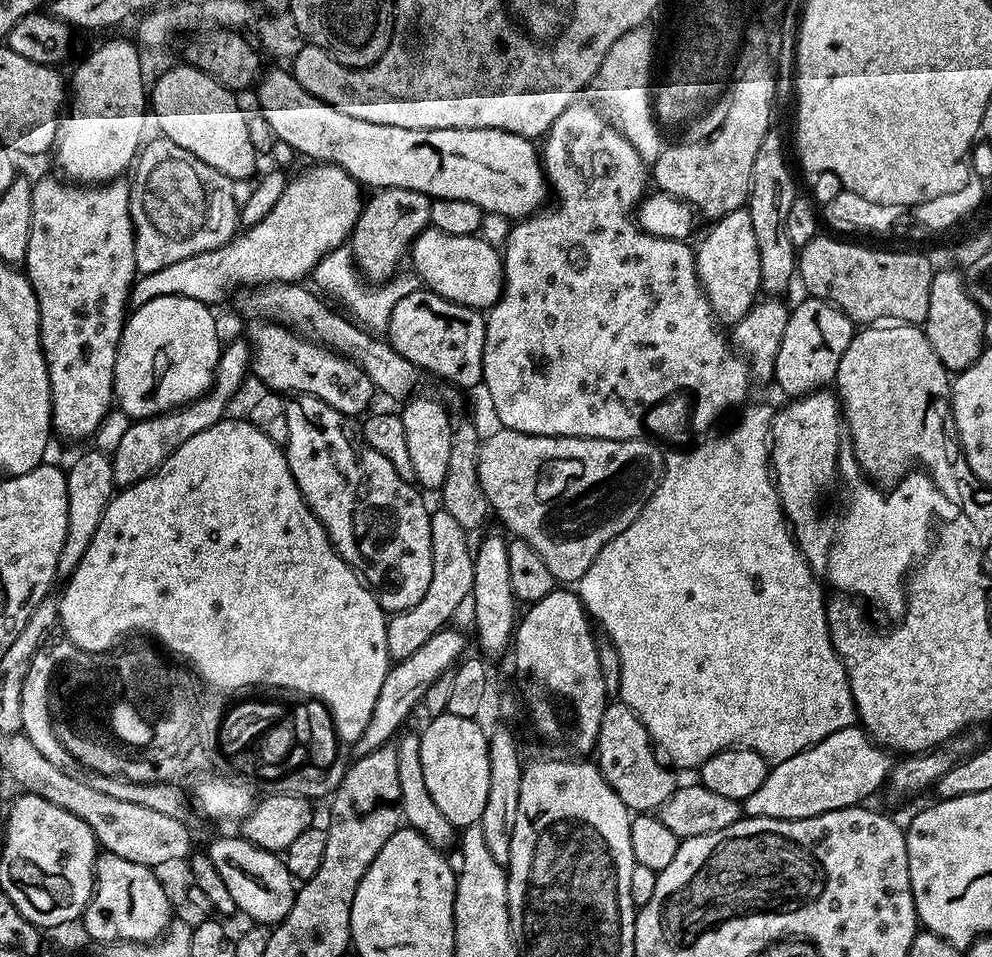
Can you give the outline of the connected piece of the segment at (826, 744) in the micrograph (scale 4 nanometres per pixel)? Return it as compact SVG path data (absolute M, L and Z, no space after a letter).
M863 727L843 728L838 734L830 734L830 738L822 738L822 742L794 754L794 758L772 764L766 782L742 801L743 815L801 820L830 810L855 808L863 805L867 796L885 787L893 763L889 749L877 744Z

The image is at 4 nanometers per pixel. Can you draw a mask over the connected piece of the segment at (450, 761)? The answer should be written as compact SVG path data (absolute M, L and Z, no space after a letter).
M444 712L441 716L433 716L427 721L424 732L419 733L422 746L422 778L426 778L426 790L430 790L430 798L434 798L434 806L446 814L446 818L457 829L467 829L470 824L480 823L489 797L490 785L490 750L488 749L489 733L480 729L473 718L458 718L454 714Z

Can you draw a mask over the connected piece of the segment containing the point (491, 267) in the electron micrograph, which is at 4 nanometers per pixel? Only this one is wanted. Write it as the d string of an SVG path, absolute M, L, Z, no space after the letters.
M429 226L413 240L410 264L411 260L416 267L415 275L419 283L427 291L437 292L450 302L467 308L487 310L500 301L504 289L504 262L498 249L490 246L490 242L486 242L479 234L474 236L446 234Z

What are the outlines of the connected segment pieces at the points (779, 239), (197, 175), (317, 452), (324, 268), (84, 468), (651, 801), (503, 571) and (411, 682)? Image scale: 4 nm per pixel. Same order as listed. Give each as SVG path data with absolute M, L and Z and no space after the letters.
M769 130L766 138L762 138L762 146L758 146L758 158L754 158L754 174L752 175L752 189L748 195L746 205L750 214L750 222L754 226L754 238L758 241L760 251L760 286L768 294L784 294L788 283L794 280L798 272L798 250L790 242L786 235L786 214L790 214L790 205L798 194L796 180L788 169L788 160L784 157L784 140L776 133L776 130Z
M163 138L155 139L141 147L130 172L134 262L140 274L162 270L162 266L182 262L182 258L194 258L194 254L220 248L238 232L233 181L214 170L214 166L194 158L190 150L182 150L182 146Z
M298 392L289 395L286 399L286 419L288 425L290 425L290 438L286 445L286 457L290 470L294 474L295 487L302 494L302 498L308 504L308 508L320 519L320 525L327 532L328 538L336 548L337 554L372 589L372 592L376 595L376 601L380 603L380 607L384 609L385 613L405 612L410 610L410 606L418 606L420 599L426 595L426 590L430 587L430 578L434 574L432 547L430 546L430 508L424 505L423 498L419 496L421 493L409 481L401 478L398 470L394 470L394 466L390 466L390 462L386 462L386 458L382 458L382 454L378 454L378 450L374 450L364 441L363 431L357 425L356 428L352 425L355 424L353 417L343 416L338 410L334 410L334 406L326 406L326 402L322 402L310 394Z
M347 247L335 248L333 252L326 254L326 258L322 258L322 262L318 262L314 273L314 281L316 280L317 284L315 284L315 287L321 293L329 292L329 294L324 294L331 297L333 301L341 300L345 304L343 307L363 327L369 330L387 329L390 322L390 314L394 314L394 306L398 306L398 302L402 302L402 298L406 298L406 294L417 291L418 284L415 279L412 279L413 281L400 279L393 278L387 282L377 283L375 286L365 282L356 267L356 261L353 260L351 251Z
M97 450L84 452L72 465L67 465L64 477L66 478L68 526L66 542L62 544L62 554L58 554L56 567L57 577L60 578L67 578L74 574L78 562L82 562L82 554L86 554L94 538L94 530L98 530L98 522L102 522L102 514L106 514L106 506L118 491L114 482L111 455Z
M622 702L605 704L602 722L598 726L594 760L604 781L612 787L614 794L618 794L618 798L622 798L629 813L655 813L666 802L666 798L676 792L677 773L663 759L656 760L656 756L658 757L658 749L646 726L642 726L638 714L634 714L634 710Z
M488 536L481 542L480 548L478 544L474 552L474 582L472 583L470 608L472 604L472 620L476 623L476 640L480 643L481 650L479 651L485 657L496 656L499 652L506 651L507 648L509 651L518 623L518 611L516 612L518 601L514 590L511 589L510 562L507 561L508 543L507 539L500 536Z
M445 626L438 634L434 634L434 638L429 638L424 645L418 646L418 650L410 654L410 658L395 661L389 667L386 682L382 682L382 690L378 690L378 702L374 706L374 714L370 722L366 722L366 730L362 730L362 738L356 740L355 755L362 757L374 750L391 745L397 739L401 729L405 727L403 724L407 722L408 715L415 708L421 707L426 690L430 690L430 686L434 686L436 679L443 672L449 671L465 655L463 652L463 634L455 632L452 626Z

